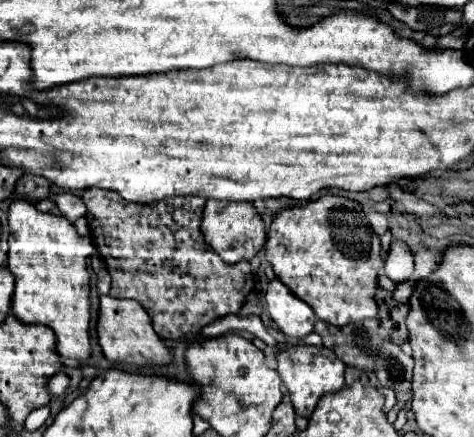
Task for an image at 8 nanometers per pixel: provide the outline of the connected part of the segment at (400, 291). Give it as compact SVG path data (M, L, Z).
M411 280L411 284L409 284L409 282L397 284L397 288L393 290L393 298L395 298L397 302L401 302L401 304L407 304L407 300L409 300L409 296L411 296L411 288L413 288L413 280Z

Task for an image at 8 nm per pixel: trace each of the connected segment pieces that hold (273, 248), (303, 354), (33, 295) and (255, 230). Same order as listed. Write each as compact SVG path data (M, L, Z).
M325 194L319 200L311 200L305 206L293 206L287 210L279 210L273 218L265 244L265 258L273 266L277 278L303 302L307 302L317 318L345 326L349 322L359 322L375 316L375 288L379 268L383 266L381 258L381 242L379 236L371 230L367 222L367 214L357 208L357 202L345 198L341 194Z
M295 344L293 348L285 348L277 352L277 372L291 396L293 408L299 416L309 418L315 404L323 394L341 390L345 386L343 380L345 364L327 348L323 346L307 346L307 344Z
M27 200L11 202L9 228L7 268L15 276L13 316L27 324L49 326L57 336L57 354L61 358L87 360L91 354L87 256L95 254L91 238L81 238L75 226L61 214L39 212Z
M207 200L201 220L201 230L211 248L219 252L219 256L227 264L235 264L239 260L249 260L253 254L257 254L265 244L265 226L259 216L259 212L253 208L251 202L219 202L219 200Z

